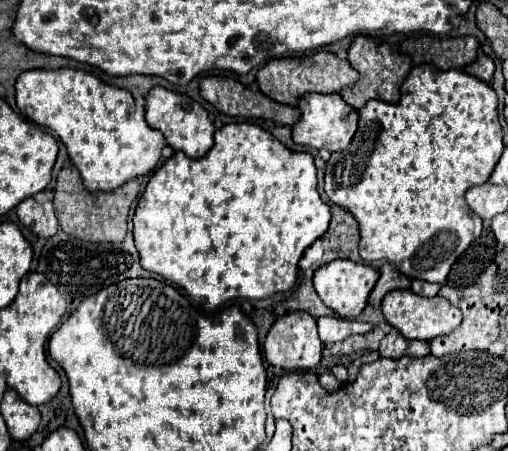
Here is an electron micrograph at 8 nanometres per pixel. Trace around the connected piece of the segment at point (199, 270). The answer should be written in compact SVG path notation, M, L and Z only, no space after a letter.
M230 123L230 125L224 125L220 131L216 131L216 143L204 157L192 159L192 157L176 151L160 169L154 171L154 175L150 177L150 181L146 185L146 191L144 191L140 203L138 203L138 209L134 213L132 223L134 223L134 241L136 241L136 247L138 247L138 253L140 253L140 265L146 271L156 273L156 275L164 277L166 281L182 287L198 305L202 305L206 311L212 311L212 309L216 309L218 305L222 305L230 299L238 299L238 297L262 299L262 297L268 297L270 293L290 291L296 285L298 261L300 261L302 253L318 237L322 237L328 229L330 205L320 199L320 193L316 189L316 167L314 167L314 159L312 159L310 153L290 151L270 131L264 131L258 125Z

